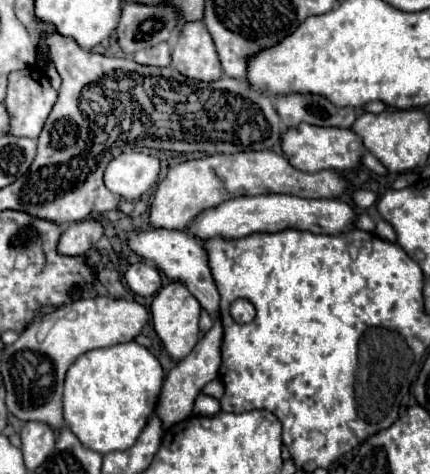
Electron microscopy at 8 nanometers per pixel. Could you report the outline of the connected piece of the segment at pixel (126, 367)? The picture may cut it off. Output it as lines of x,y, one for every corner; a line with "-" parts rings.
135,341
93,349
67,371
63,409
67,427
91,451
111,453
129,449
157,407
163,385
159,361

